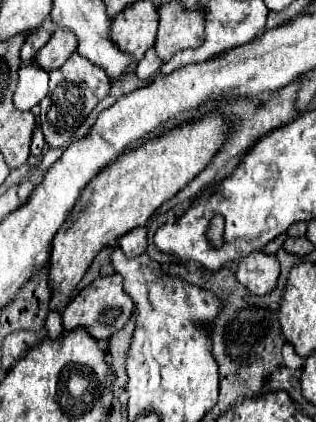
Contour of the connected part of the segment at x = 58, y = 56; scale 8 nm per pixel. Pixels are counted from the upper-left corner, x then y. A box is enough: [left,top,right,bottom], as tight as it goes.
[35,30,77,72]

